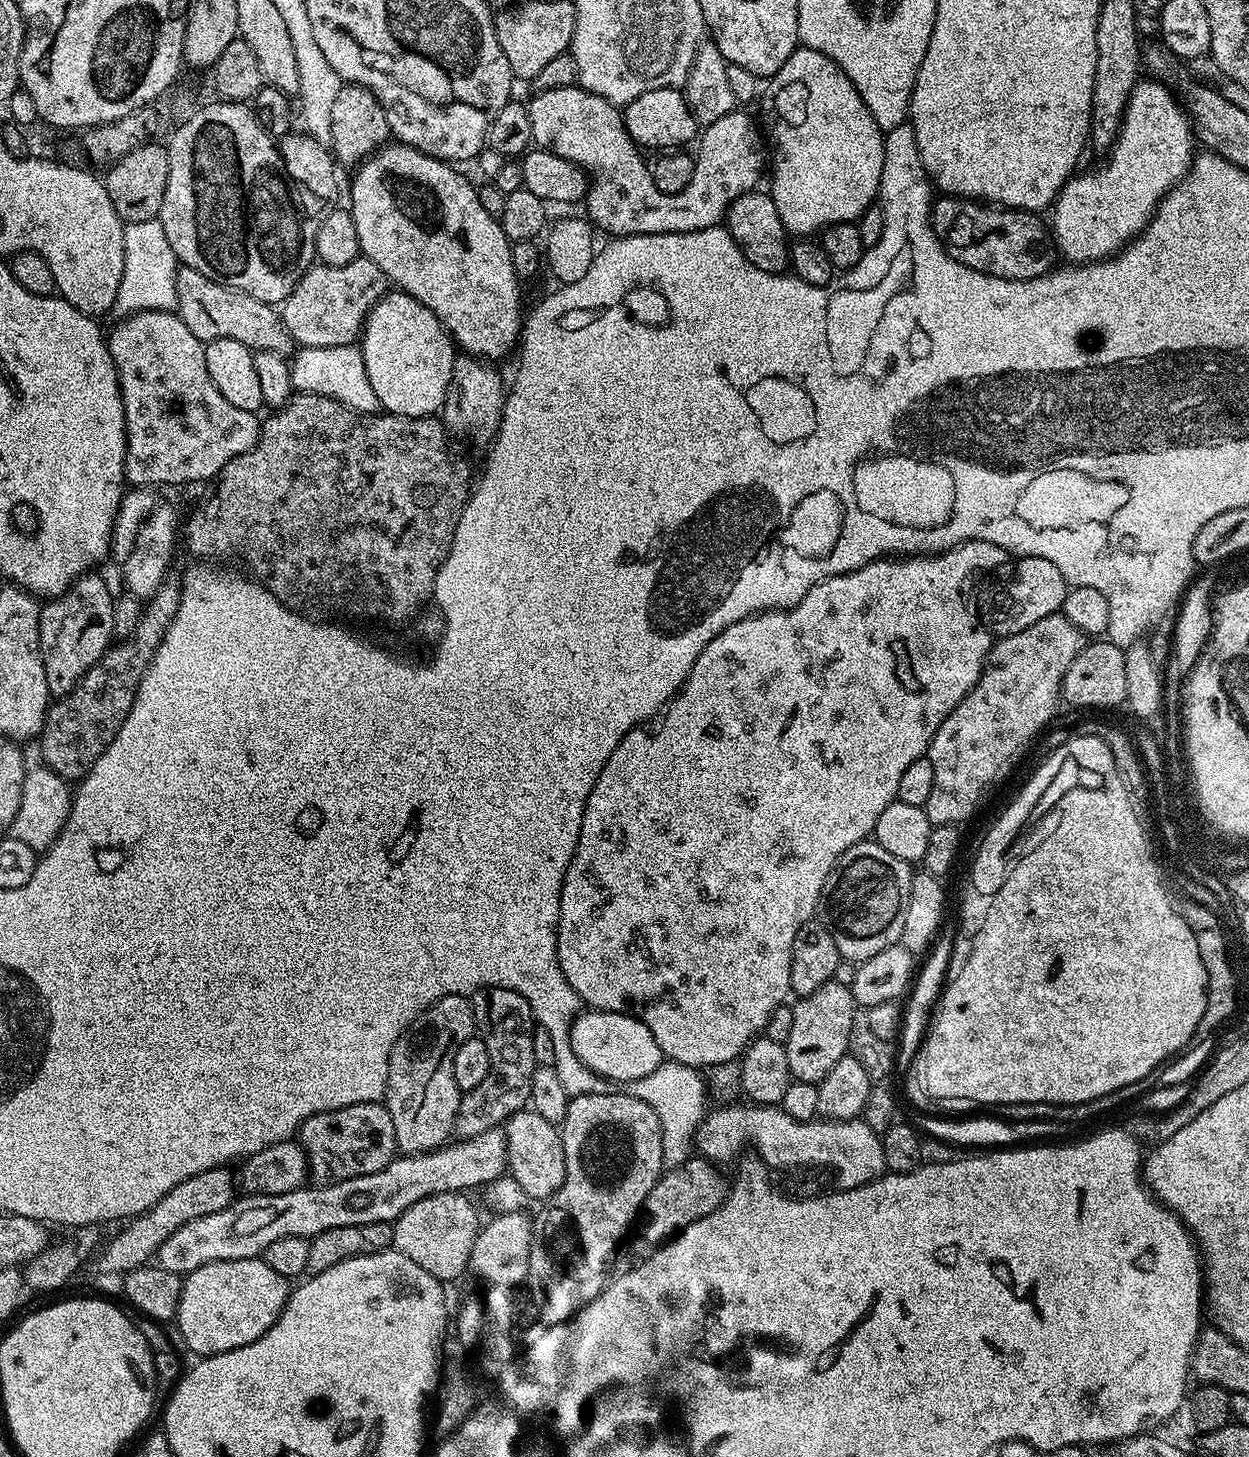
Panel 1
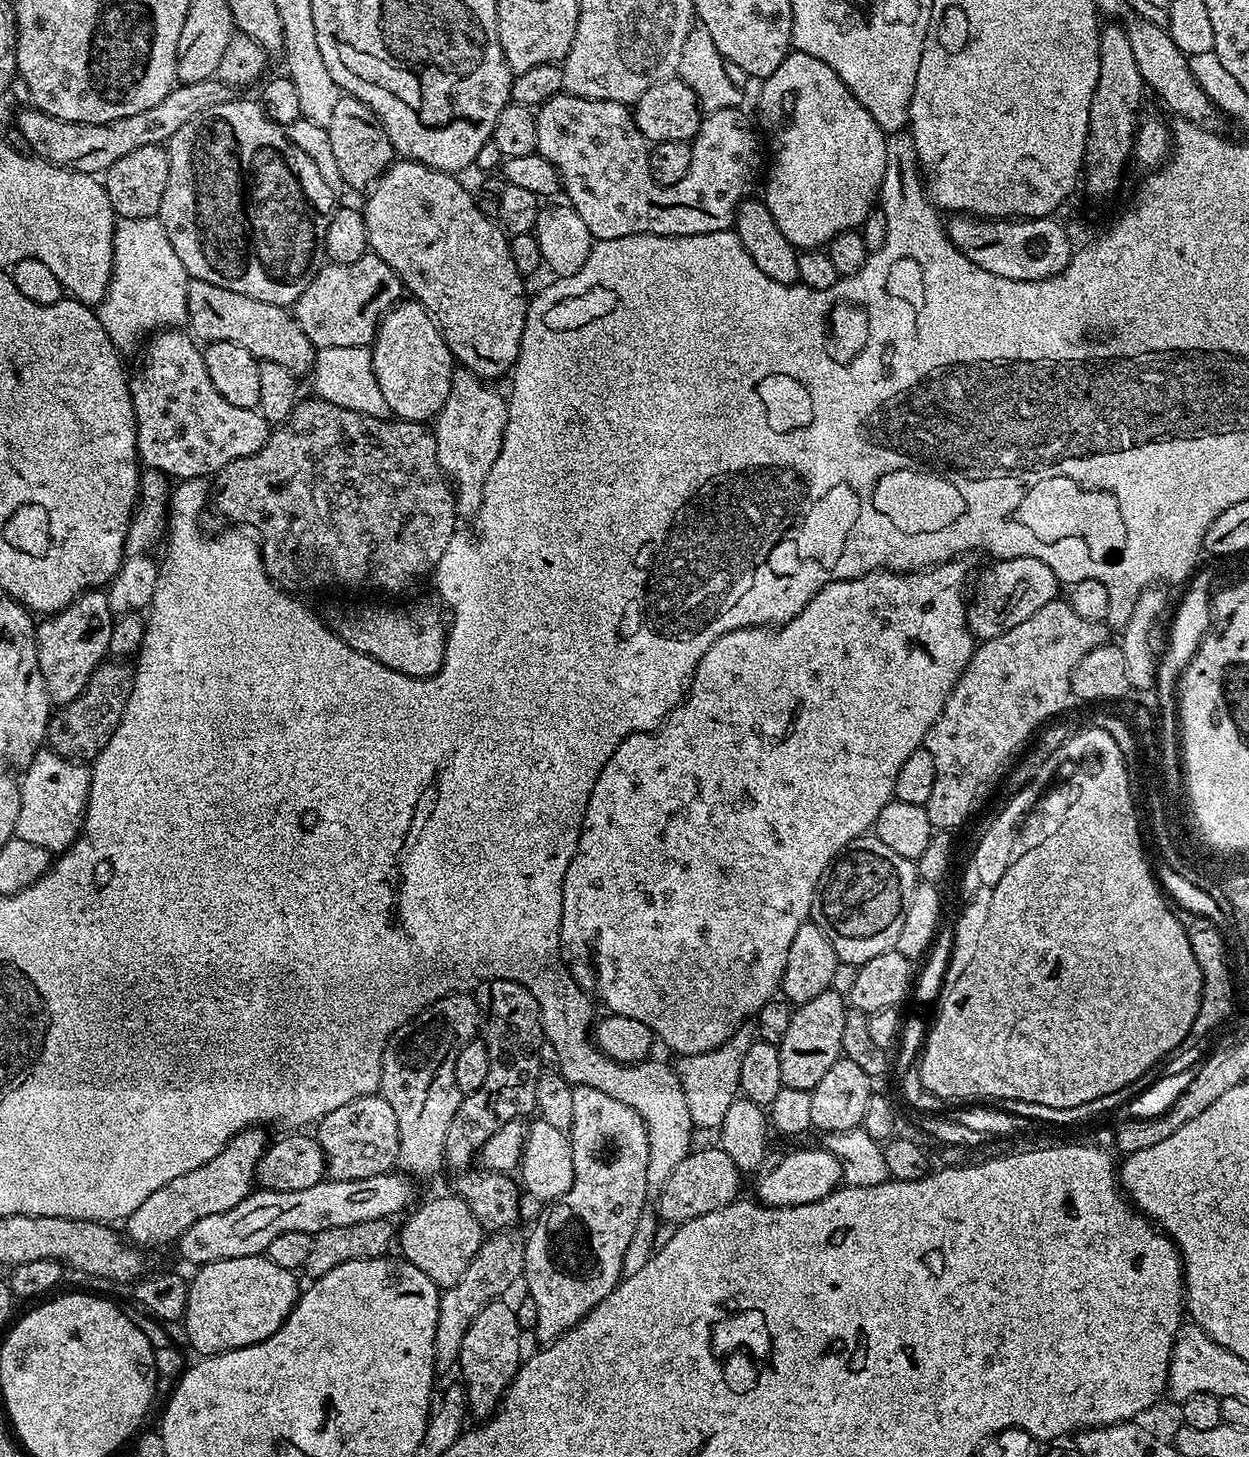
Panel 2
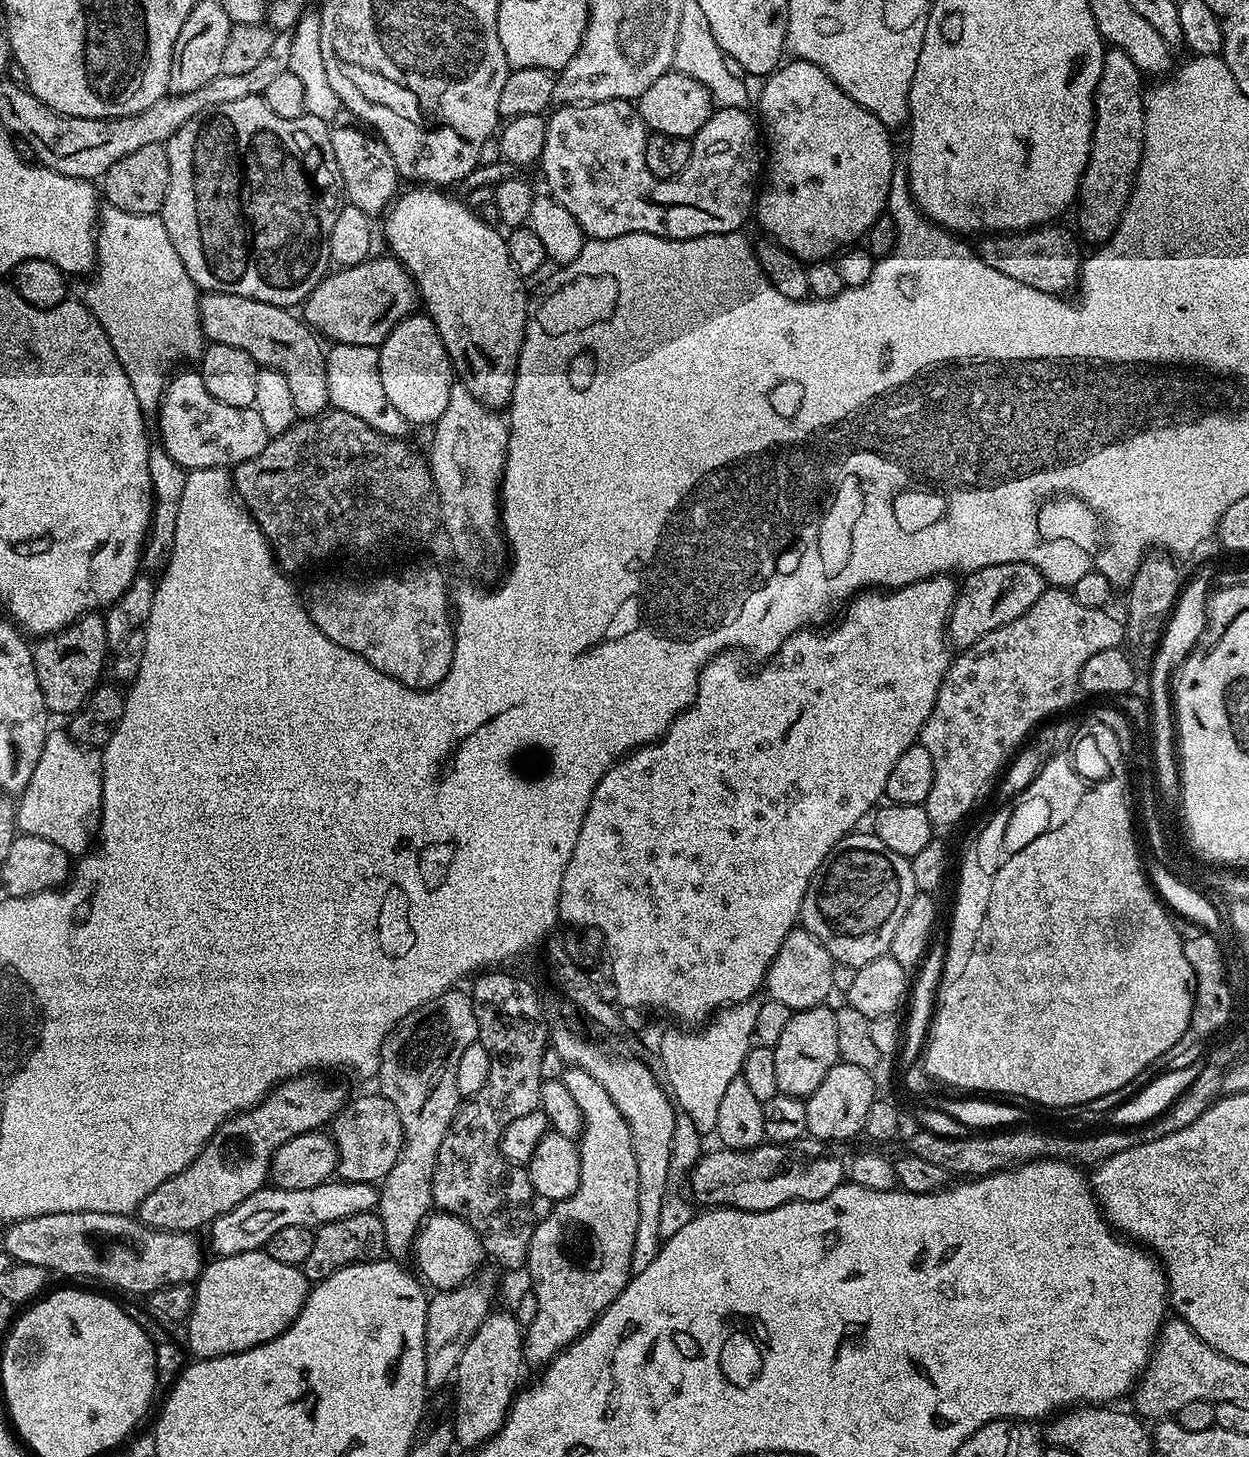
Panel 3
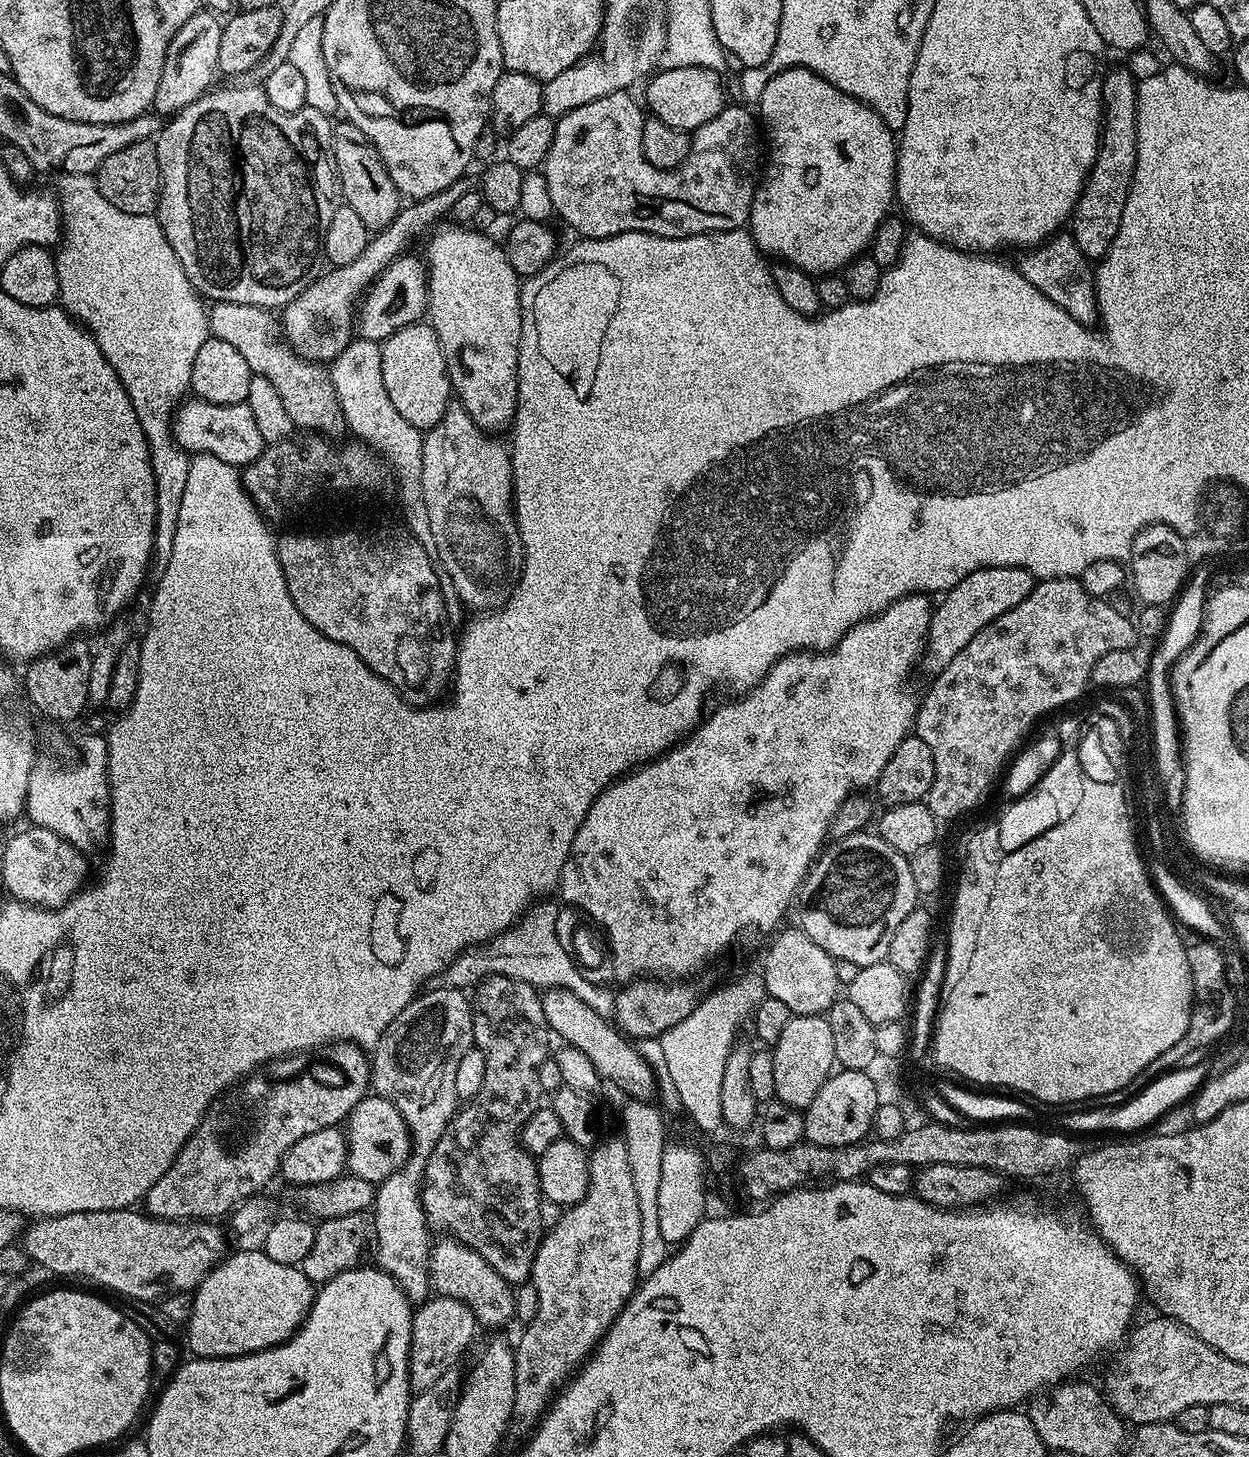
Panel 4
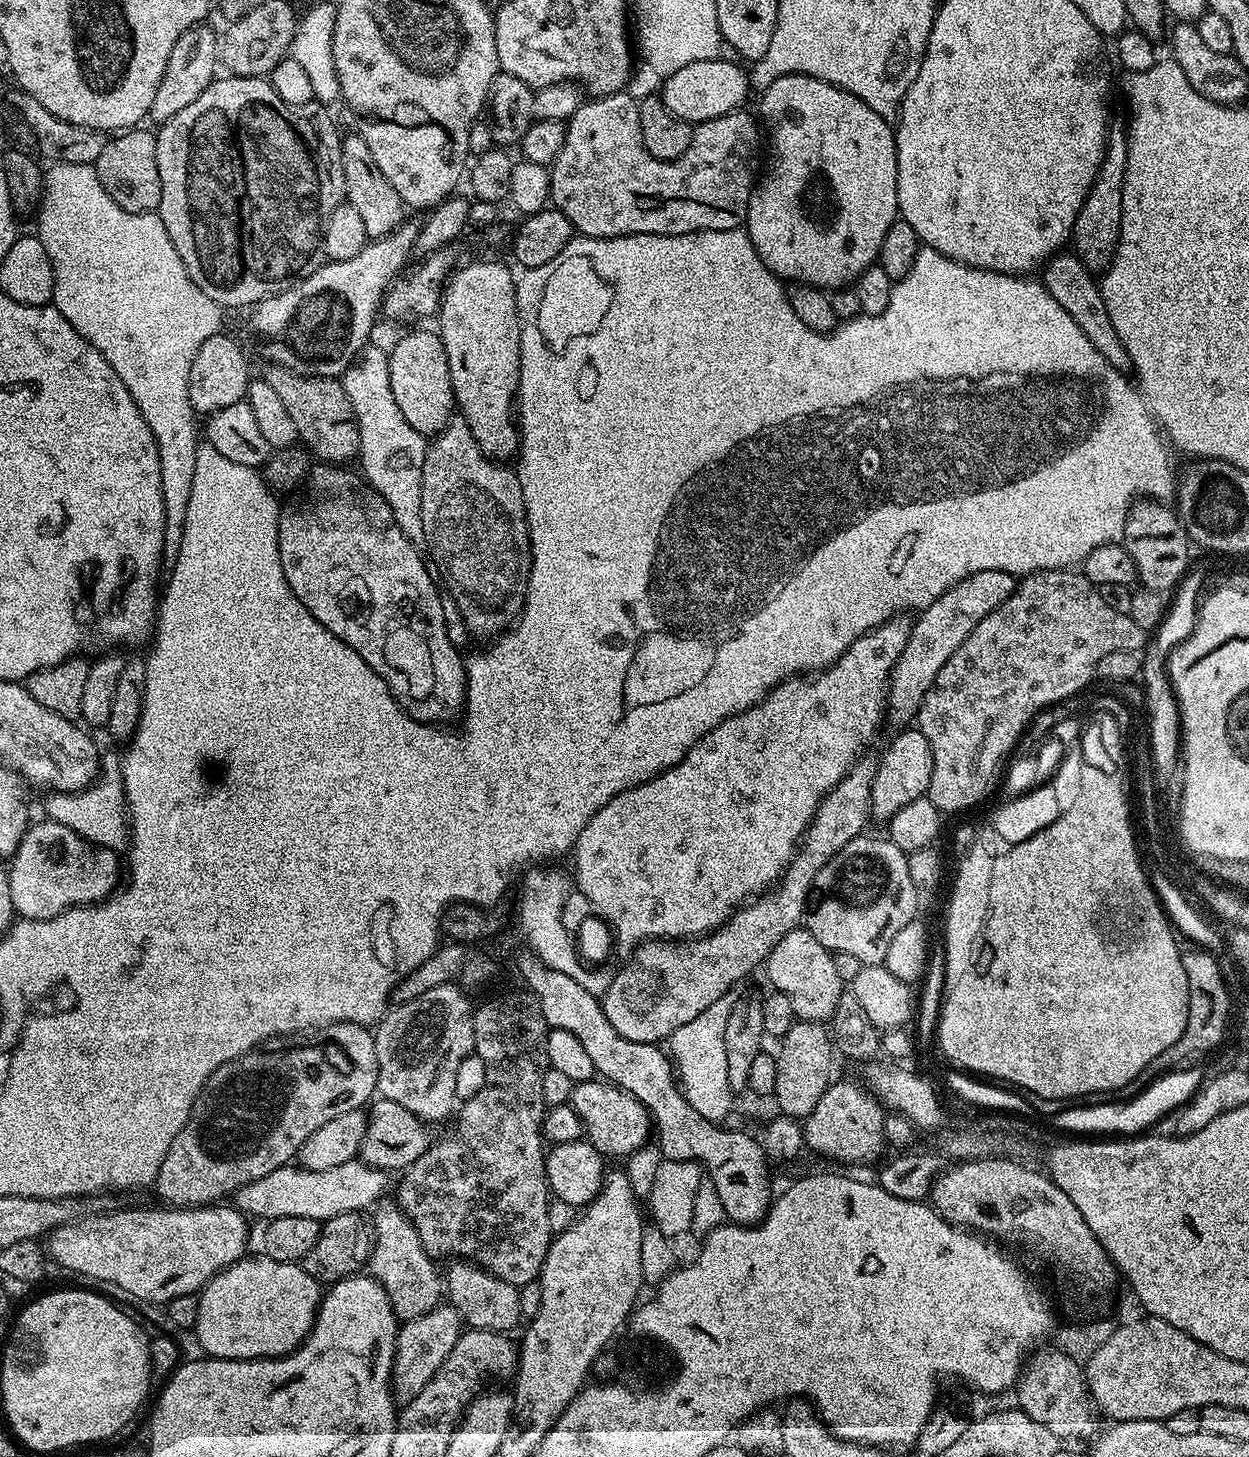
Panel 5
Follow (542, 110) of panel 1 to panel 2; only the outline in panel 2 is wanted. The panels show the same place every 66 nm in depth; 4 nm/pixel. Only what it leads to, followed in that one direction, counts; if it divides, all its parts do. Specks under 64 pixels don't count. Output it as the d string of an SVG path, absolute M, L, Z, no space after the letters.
M567 94L550 97L535 109L536 152L556 168L562 192L568 195L567 203L586 222L593 241L623 236L697 236L726 232L735 225L736 210L742 201L753 195L752 187L759 176L761 179L766 164L765 153L764 156L760 153L760 140L756 137L757 125L754 120L752 125L744 112L743 107L737 107L707 113L691 141L692 157L686 178L665 188L656 184L650 174L650 144L638 130L633 109L613 100L587 100Z

